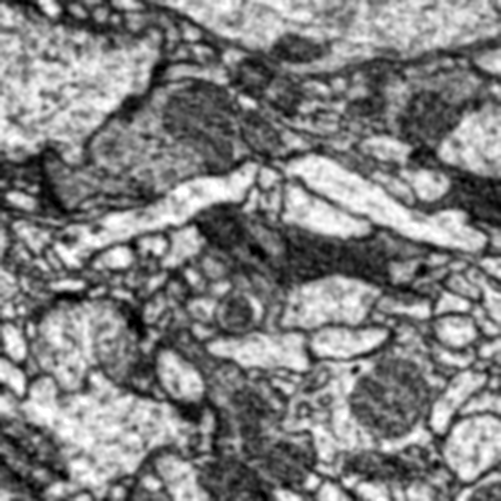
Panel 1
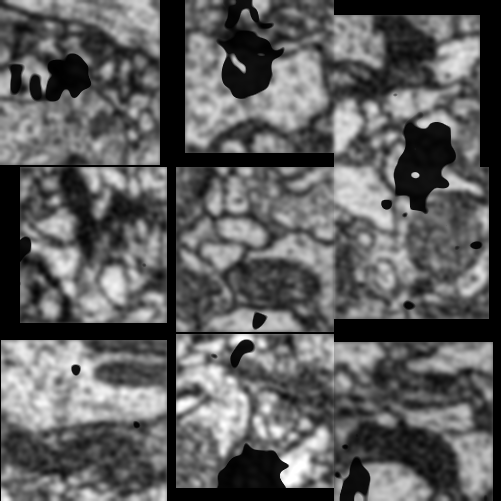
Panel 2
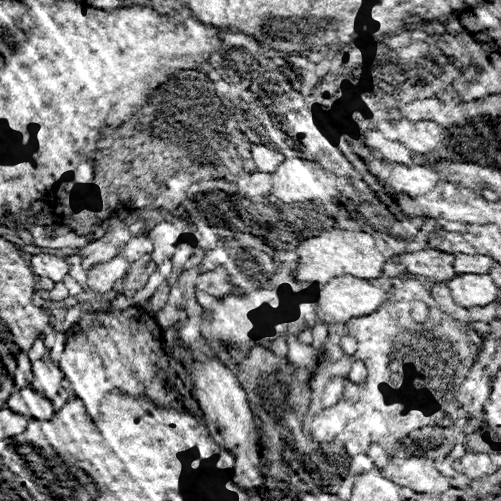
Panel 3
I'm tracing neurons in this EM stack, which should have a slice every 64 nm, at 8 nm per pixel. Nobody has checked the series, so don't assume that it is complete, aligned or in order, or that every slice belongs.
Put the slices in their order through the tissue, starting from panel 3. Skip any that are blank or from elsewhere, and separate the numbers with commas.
3, 1, 2

